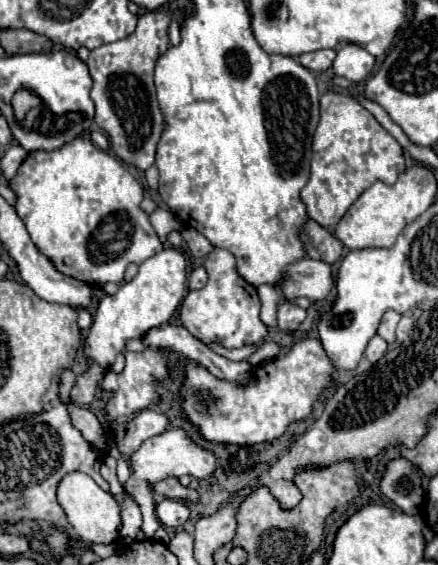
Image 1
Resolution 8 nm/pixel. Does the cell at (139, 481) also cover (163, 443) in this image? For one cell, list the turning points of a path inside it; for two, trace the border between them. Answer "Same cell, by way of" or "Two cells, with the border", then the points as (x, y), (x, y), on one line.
Same cell, by way of (138, 480), (149, 468)

